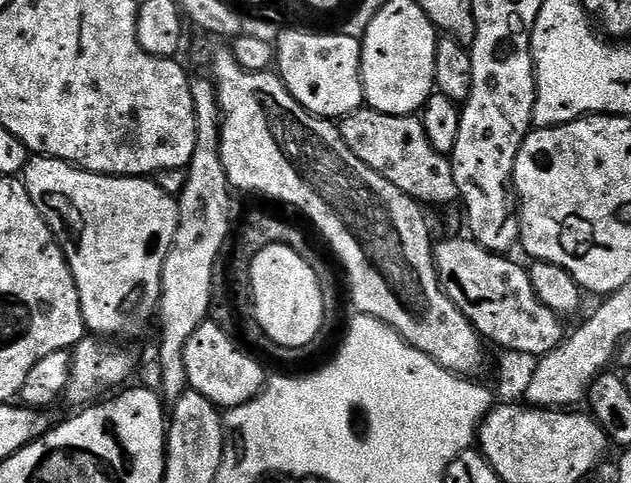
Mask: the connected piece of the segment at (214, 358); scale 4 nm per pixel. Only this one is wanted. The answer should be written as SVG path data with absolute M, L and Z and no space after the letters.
M207 319L200 327L196 327L184 351L184 367L188 371L189 388L193 392L204 395L213 405L226 411L257 397L268 380L268 373L262 370L261 363L253 361L248 354L241 353L234 346L234 339L231 334L224 332L213 319Z

